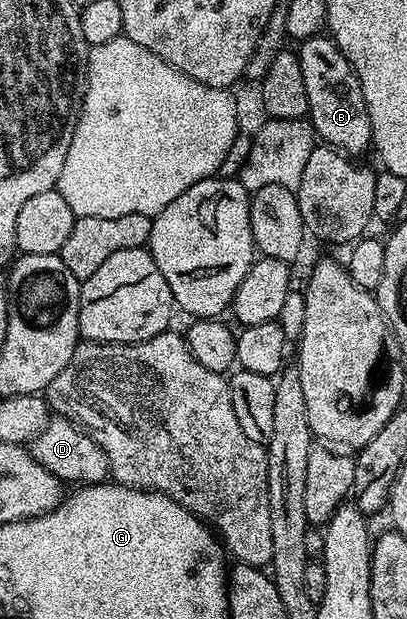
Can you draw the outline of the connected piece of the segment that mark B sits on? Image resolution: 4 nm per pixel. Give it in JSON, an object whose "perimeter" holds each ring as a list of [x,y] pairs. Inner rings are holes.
{"perimeter":[[[325,34],[313,35],[297,44],[300,73],[304,73],[304,89],[308,89],[308,122],[323,144],[336,147],[351,157],[362,157],[371,150],[370,122],[364,93],[352,65],[340,53],[334,40]]]}

